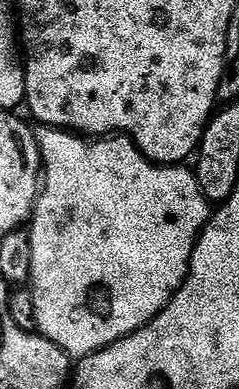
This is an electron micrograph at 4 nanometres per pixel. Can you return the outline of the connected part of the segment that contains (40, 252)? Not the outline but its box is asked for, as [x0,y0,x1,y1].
[28,126,212,360]

